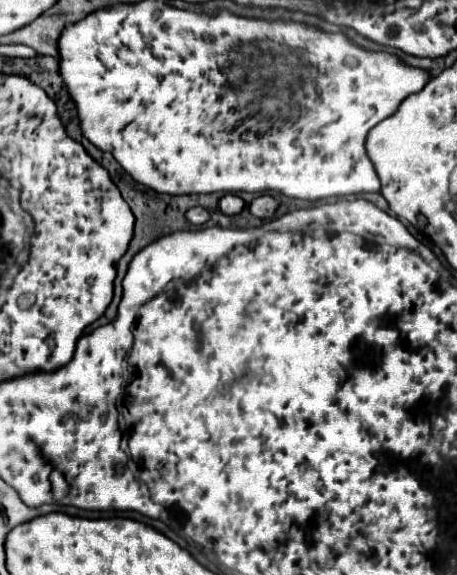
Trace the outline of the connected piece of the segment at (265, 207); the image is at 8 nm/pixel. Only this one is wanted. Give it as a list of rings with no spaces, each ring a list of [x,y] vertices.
[[[261,195],[261,197],[257,197],[257,199],[251,201],[249,211],[251,211],[255,217],[259,217],[259,219],[267,219],[267,217],[271,217],[271,215],[275,213],[277,205],[279,205],[279,201],[277,201],[275,197],[271,197],[271,195]]]

